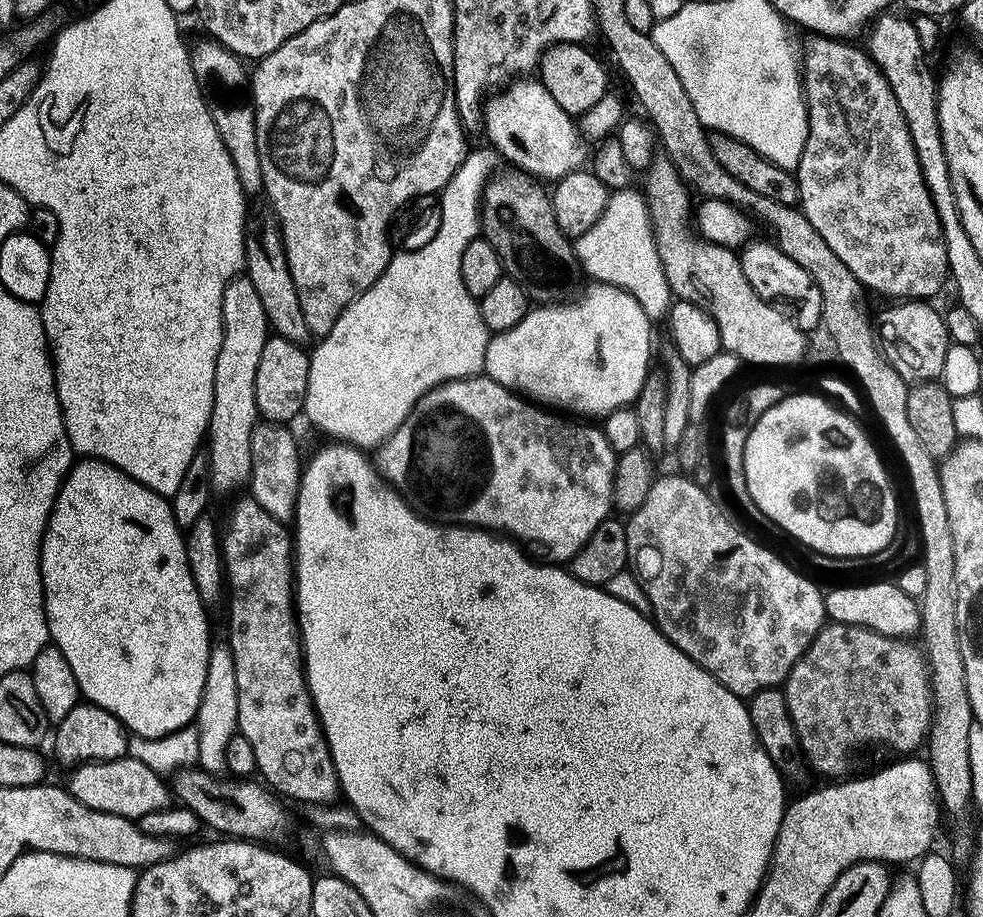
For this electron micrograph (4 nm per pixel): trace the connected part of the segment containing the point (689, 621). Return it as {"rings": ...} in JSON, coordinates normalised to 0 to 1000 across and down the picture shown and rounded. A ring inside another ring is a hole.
{"rings":[[[696,517],[690,519],[675,519],[664,522],[661,530],[661,539],[653,552],[649,552],[647,558],[642,559],[637,567],[637,595],[639,597],[639,613],[642,623],[647,625],[649,635],[657,648],[657,652],[663,662],[662,675],[665,677],[671,690],[677,694],[694,713],[698,713],[718,735],[722,735],[739,752],[743,752],[748,759],[764,761],[771,752],[780,750],[793,750],[806,727],[816,718],[816,713],[824,704],[826,697],[834,690],[834,686],[840,679],[838,665],[839,647],[826,632],[821,632],[814,624],[809,624],[793,606],[788,606],[781,598],[776,598],[769,589],[764,589],[757,580],[752,580],[739,564],[732,559],[732,554],[720,542],[716,532],[711,532]]]}

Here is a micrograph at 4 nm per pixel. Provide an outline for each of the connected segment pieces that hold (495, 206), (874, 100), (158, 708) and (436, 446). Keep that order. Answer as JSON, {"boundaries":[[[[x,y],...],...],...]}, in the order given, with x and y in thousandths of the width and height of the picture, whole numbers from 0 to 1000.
{"boundaries":[[[[526,186],[524,191],[519,194],[513,192],[510,196],[502,194],[493,200],[492,213],[488,215],[488,251],[491,261],[503,268],[508,282],[513,279],[510,286],[521,284],[521,294],[516,300],[526,305],[542,328],[547,323],[553,323],[550,333],[577,328],[587,317],[586,309],[592,304],[583,263],[574,254],[572,246],[568,246],[568,238],[564,238],[558,206],[536,188]]],[[[829,37],[821,40],[818,52],[816,48],[816,69],[814,72],[814,86],[818,93],[818,110],[822,121],[822,145],[820,155],[816,159],[816,172],[809,185],[810,202],[814,208],[812,226],[820,233],[824,246],[836,255],[840,268],[861,286],[865,299],[873,303],[876,312],[884,317],[891,316],[907,325],[923,325],[925,327],[943,328],[944,323],[952,323],[966,305],[962,268],[960,267],[960,252],[954,238],[954,229],[946,216],[946,207],[938,194],[938,181],[934,181],[934,168],[930,168],[930,155],[926,150],[926,142],[922,137],[922,129],[918,124],[918,116],[914,116],[914,107],[909,107],[909,98],[905,98],[905,89],[897,81],[895,73],[883,62],[878,51],[870,52],[867,46],[848,39],[832,39]]],[[[81,499],[69,511],[68,519],[61,528],[45,579],[45,590],[41,593],[45,668],[52,701],[59,709],[63,709],[63,713],[67,713],[67,722],[71,722],[71,731],[75,731],[75,739],[79,739],[82,760],[89,767],[98,768],[104,774],[111,775],[116,783],[123,786],[131,799],[151,806],[163,806],[198,786],[205,752],[210,748],[212,719],[218,701],[218,695],[212,690],[212,672],[208,668],[211,667],[210,661],[197,639],[197,630],[189,613],[188,588],[188,581],[177,569],[175,551],[168,542],[155,537],[125,515],[119,515],[115,506],[109,506],[106,502]]],[[[489,408],[487,410],[475,410],[473,413],[460,414],[458,418],[448,419],[439,426],[435,426],[429,435],[426,436],[421,443],[421,447],[417,447],[417,451],[413,456],[413,460],[409,460],[409,465],[405,467],[398,475],[397,479],[392,480],[384,492],[385,499],[383,498],[384,514],[387,515],[389,520],[399,529],[428,563],[450,571],[455,571],[457,574],[475,574],[477,576],[491,576],[497,580],[504,580],[506,582],[512,582],[514,586],[520,587],[525,591],[532,591],[534,594],[546,593],[549,598],[554,598],[557,601],[556,610],[562,613],[580,613],[584,609],[584,604],[588,604],[588,600],[592,600],[592,595],[600,587],[600,582],[604,582],[604,578],[608,578],[608,574],[613,567],[620,566],[621,559],[624,557],[623,552],[623,527],[625,526],[625,513],[627,511],[627,499],[629,494],[624,491],[621,486],[621,482],[616,482],[616,473],[614,472],[613,466],[606,465],[606,467],[601,467],[601,461],[590,460],[594,462],[582,462],[578,463],[574,458],[573,453],[567,451],[565,448],[558,447],[553,443],[546,443],[544,439],[538,438],[534,433],[523,429],[518,425],[515,421],[511,421],[507,417],[503,417],[494,408]]]]}

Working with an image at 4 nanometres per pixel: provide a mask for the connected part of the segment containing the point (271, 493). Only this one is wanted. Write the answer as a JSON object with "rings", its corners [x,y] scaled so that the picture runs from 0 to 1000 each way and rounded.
{"rings":[[[264,460],[261,461],[260,467],[256,470],[256,481],[254,482],[254,491],[256,492],[255,544],[260,545],[262,552],[267,552],[267,556],[271,556],[271,561],[275,561],[287,569],[296,568],[301,562],[301,544],[305,533],[305,516],[307,514],[305,489],[301,485],[301,480],[297,477],[295,468],[296,466],[287,462]]]}

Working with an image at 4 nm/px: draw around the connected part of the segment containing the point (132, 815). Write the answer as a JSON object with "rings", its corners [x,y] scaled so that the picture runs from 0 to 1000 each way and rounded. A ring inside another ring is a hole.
{"rings":[[[130,823],[121,829],[79,833],[72,839],[71,844],[73,847],[67,852],[71,867],[79,870],[79,875],[108,888],[120,888],[124,892],[140,896],[149,888],[157,888],[157,883],[165,883],[173,877],[173,859],[168,847]]]}

